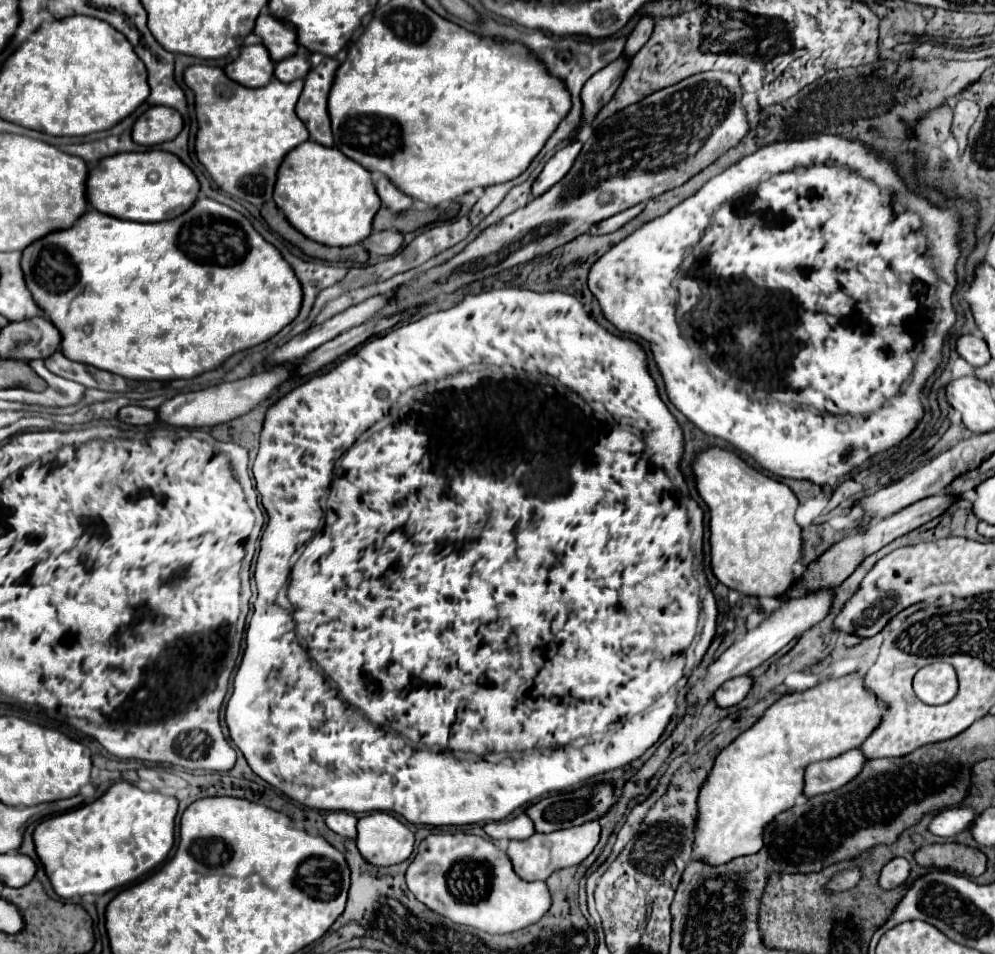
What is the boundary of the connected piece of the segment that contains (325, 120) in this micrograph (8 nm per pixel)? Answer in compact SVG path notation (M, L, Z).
M328 56L318 66L314 66L304 78L304 90L296 106L296 114L310 130L310 136L324 146L332 146L332 130L326 100L338 66L340 62Z

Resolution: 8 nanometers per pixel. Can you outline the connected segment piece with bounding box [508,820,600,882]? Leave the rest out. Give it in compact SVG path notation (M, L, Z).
M590 820L574 828L556 830L552 834L532 834L526 840L512 840L508 846L508 856L514 864L514 872L522 880L526 882L546 880L556 870L580 864L594 850L594 846L598 844L598 838L600 838L600 824L598 820Z

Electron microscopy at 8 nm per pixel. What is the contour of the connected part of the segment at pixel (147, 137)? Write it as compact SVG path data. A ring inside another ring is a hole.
M168 106L148 108L132 128L132 140L142 146L156 146L174 140L184 128L182 114Z

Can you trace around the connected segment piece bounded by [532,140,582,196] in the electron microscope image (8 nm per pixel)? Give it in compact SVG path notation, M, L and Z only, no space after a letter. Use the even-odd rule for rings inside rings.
M574 140L574 142L568 144L566 148L558 150L558 152L548 160L548 164L546 164L544 170L540 172L540 176L536 178L532 196L540 196L542 192L546 192L546 190L552 188L554 184L558 184L558 182L568 174L568 170L572 168L572 164L574 164L576 156L580 154L580 150L582 150L582 142L580 142L580 140Z

